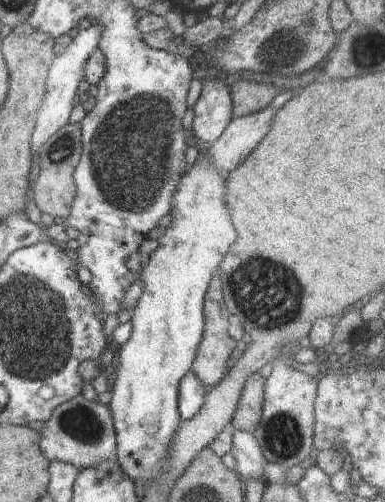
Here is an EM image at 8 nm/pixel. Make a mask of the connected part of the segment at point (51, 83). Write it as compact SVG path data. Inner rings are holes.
M91 21L92 25L79 32L78 36L65 47L65 52L54 58L51 68L48 70L46 78L45 94L36 118L34 133L30 142L30 151L32 154L32 162L37 160L42 144L51 138L52 134L57 134L63 126L69 121L71 110L77 102L79 82L83 79L83 65L88 62L88 56L98 48L98 40L103 32L102 27L96 22Z

